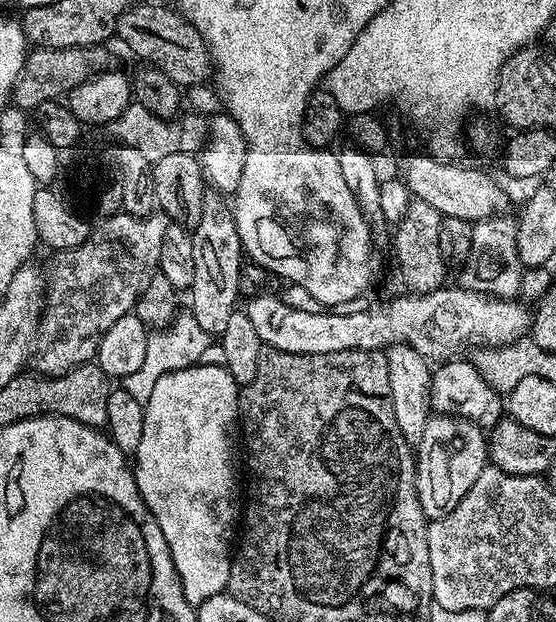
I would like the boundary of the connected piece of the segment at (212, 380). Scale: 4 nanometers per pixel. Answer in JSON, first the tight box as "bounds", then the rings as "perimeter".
{"bounds":[132,363,240,606],"perimeter":[[[206,363],[172,370],[159,378],[144,405],[144,434],[140,437],[137,452],[132,456],[136,486],[143,502],[156,518],[160,534],[164,534],[164,542],[168,542],[176,574],[182,580],[184,598],[195,606],[208,602],[208,598],[213,596],[223,595],[229,589],[232,552],[226,542],[230,540],[236,507],[229,430],[234,417],[234,396],[239,392],[240,385],[234,381],[225,364]]]}

